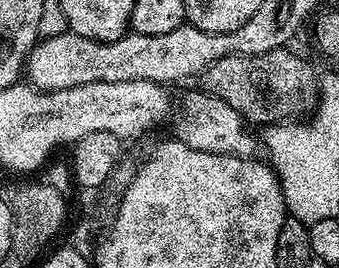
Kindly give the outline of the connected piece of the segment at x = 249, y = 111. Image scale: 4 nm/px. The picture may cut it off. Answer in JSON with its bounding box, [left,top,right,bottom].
[201,47,319,125]

